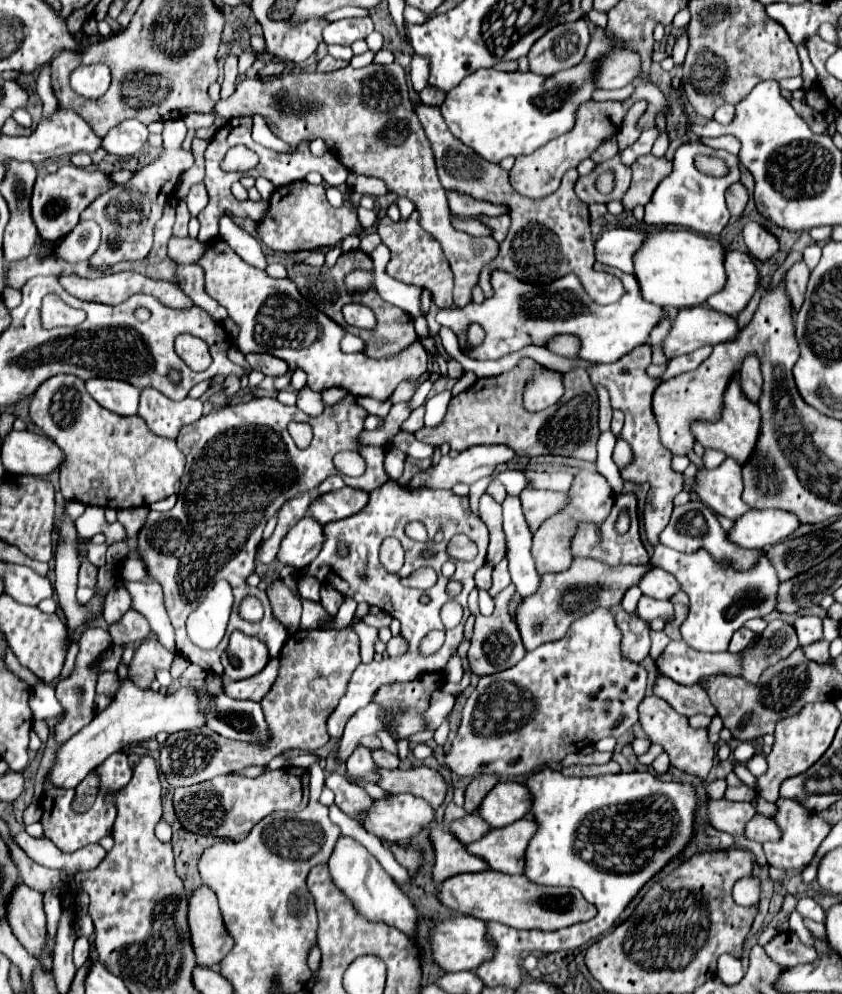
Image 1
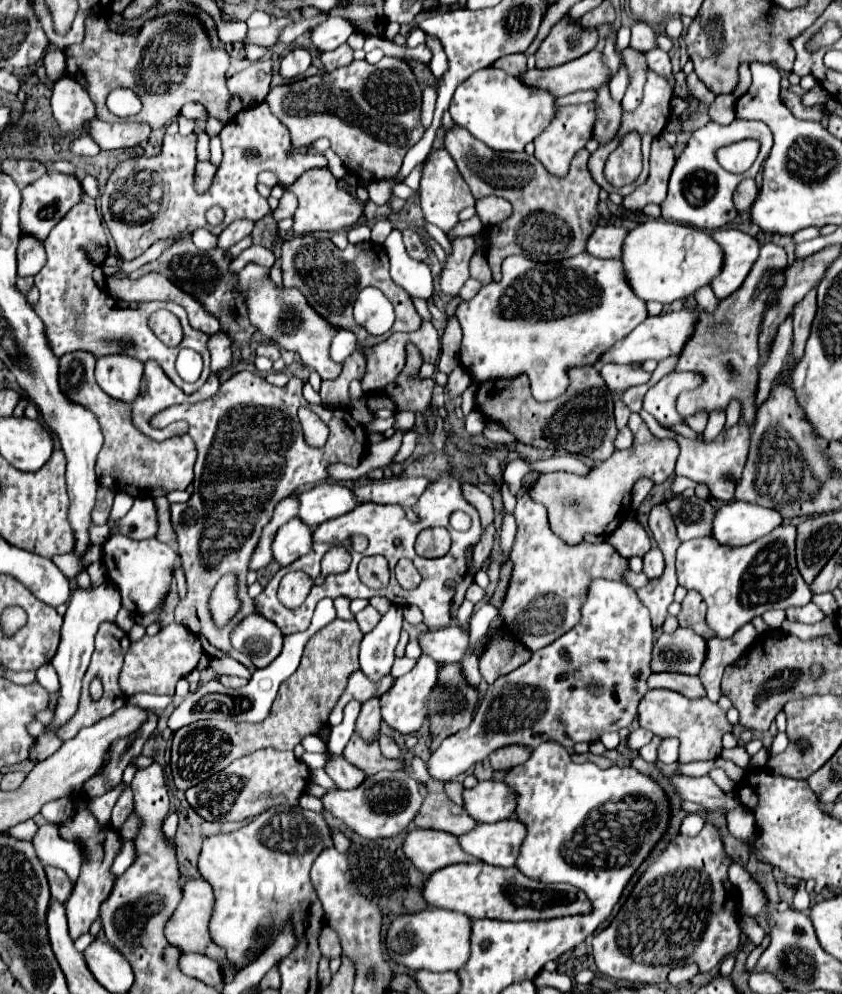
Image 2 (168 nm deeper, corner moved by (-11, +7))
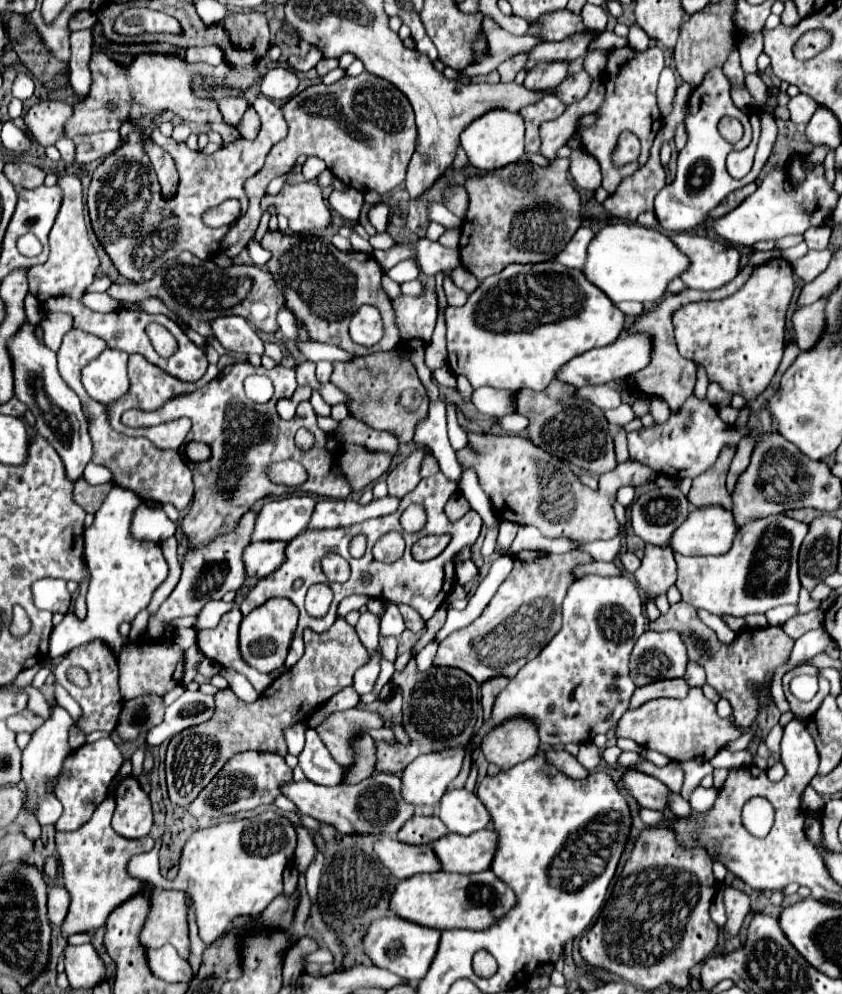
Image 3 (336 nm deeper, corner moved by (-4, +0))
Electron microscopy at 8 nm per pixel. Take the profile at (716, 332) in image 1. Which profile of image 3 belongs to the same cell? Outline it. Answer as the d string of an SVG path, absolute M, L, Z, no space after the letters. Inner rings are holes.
M629 333L623 339L617 339L615 343L607 345L607 347L599 347L599 349L591 349L579 357L575 357L573 361L569 361L569 365L565 365L565 369L561 369L559 381L571 383L575 387L585 387L585 385L603 385L611 379L625 379L641 369L645 369L651 361L651 353L653 353L653 339L645 333Z

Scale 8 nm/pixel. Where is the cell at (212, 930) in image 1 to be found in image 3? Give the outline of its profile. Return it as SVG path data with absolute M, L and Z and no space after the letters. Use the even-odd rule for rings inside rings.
M155 891L151 895L151 913L141 931L141 943L147 949L173 945L183 959L189 959L189 923L187 911L191 897L183 891Z

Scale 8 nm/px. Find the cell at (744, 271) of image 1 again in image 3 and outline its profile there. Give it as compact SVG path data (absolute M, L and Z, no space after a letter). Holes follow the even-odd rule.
M679 233L679 235L673 235L671 239L693 261L693 267L689 267L681 275L681 279L685 281L685 285L689 289L715 291L715 289L721 289L723 285L727 285L729 281L733 281L737 277L739 263L741 263L741 253L733 245L721 243L721 241L713 241L713 239L707 239L707 237L701 237L701 235L691 235L691 233Z

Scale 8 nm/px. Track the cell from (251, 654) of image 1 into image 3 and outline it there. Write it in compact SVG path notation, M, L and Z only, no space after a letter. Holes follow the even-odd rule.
M269 599L265 605L257 607L253 613L243 617L239 627L239 651L247 665L261 673L271 673L285 663L287 649L291 643L293 629L297 625L297 609L289 599Z

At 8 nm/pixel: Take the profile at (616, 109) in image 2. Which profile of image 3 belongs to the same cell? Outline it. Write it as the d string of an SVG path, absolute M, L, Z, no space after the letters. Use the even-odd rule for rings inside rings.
M579 71L579 73L575 73L575 75L569 75L569 77L559 85L557 97L559 97L563 103L567 103L567 105L571 105L571 103L575 103L575 101L581 101L581 99L589 93L591 81L593 81L593 79L589 77L587 71Z

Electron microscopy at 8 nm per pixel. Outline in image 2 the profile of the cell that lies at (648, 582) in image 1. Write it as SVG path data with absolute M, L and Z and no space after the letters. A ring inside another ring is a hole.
M656 546L648 550L648 554L644 554L642 560L644 560L644 574L648 578L658 578L664 572L664 558Z

